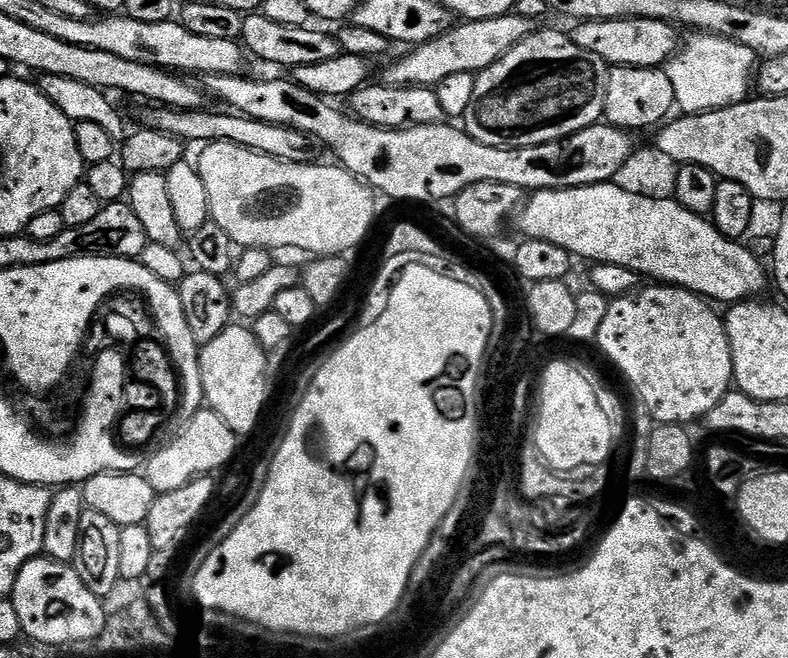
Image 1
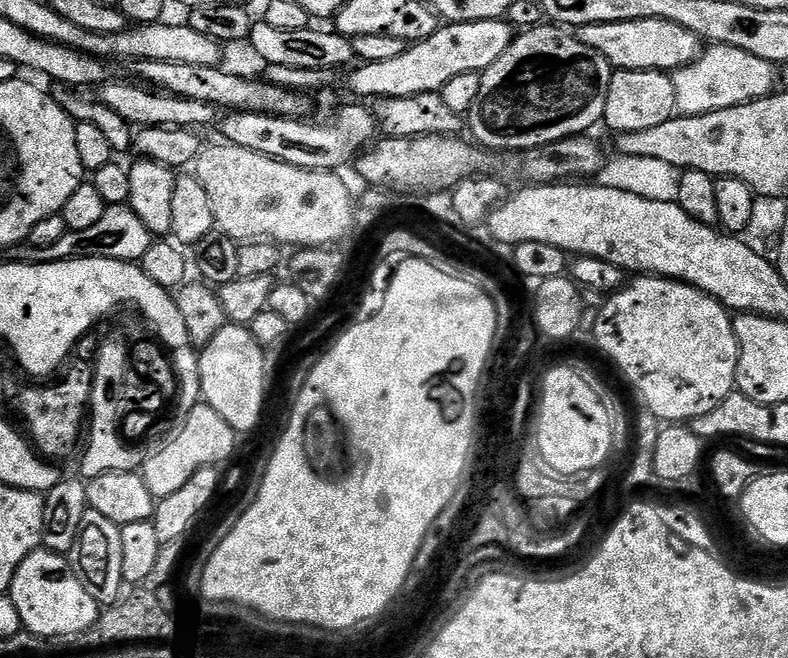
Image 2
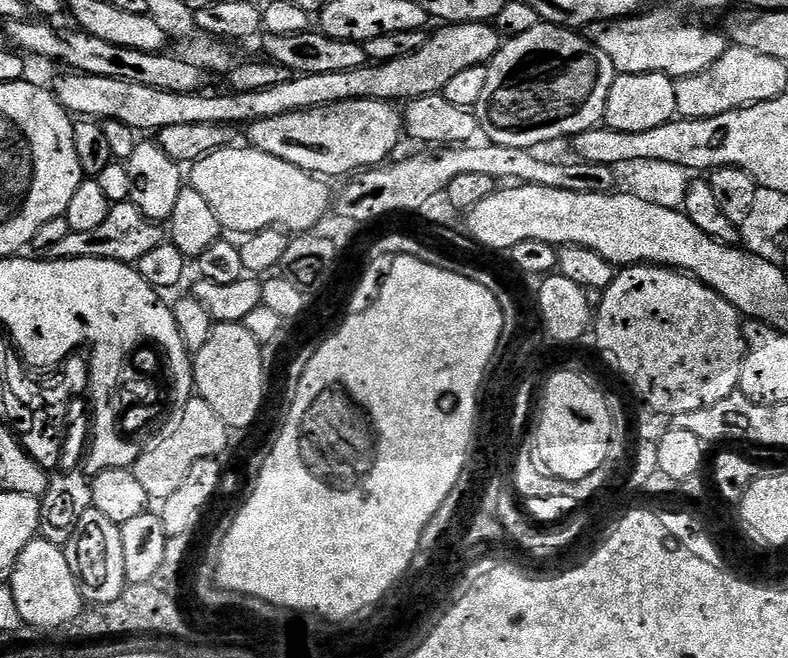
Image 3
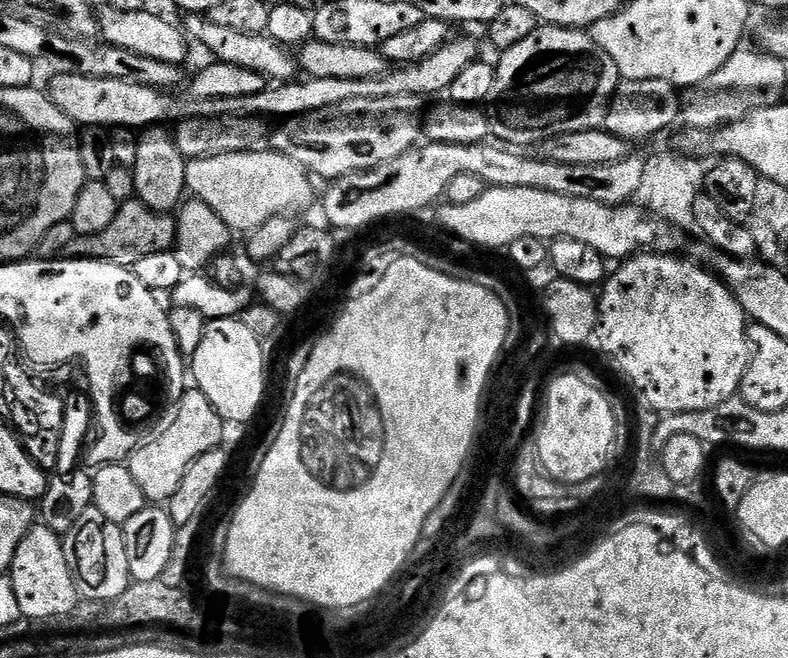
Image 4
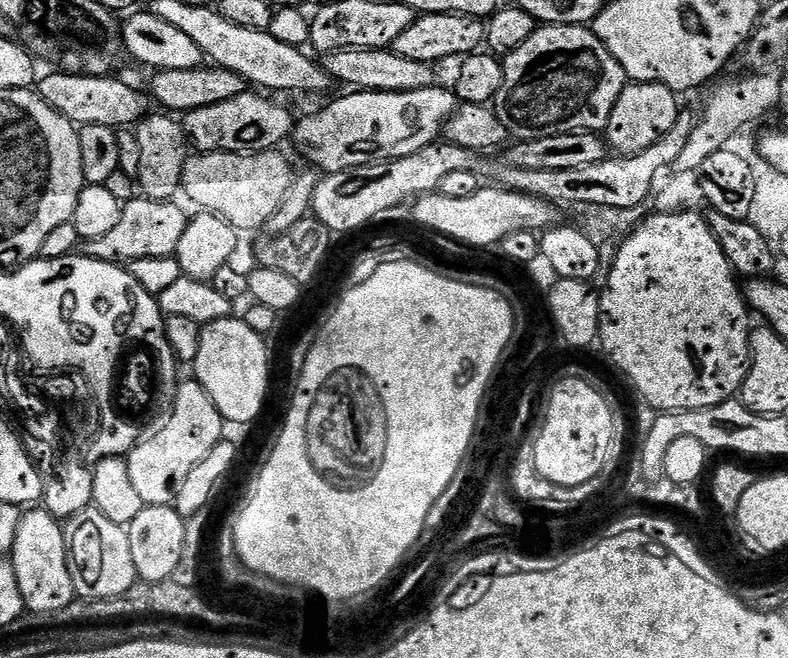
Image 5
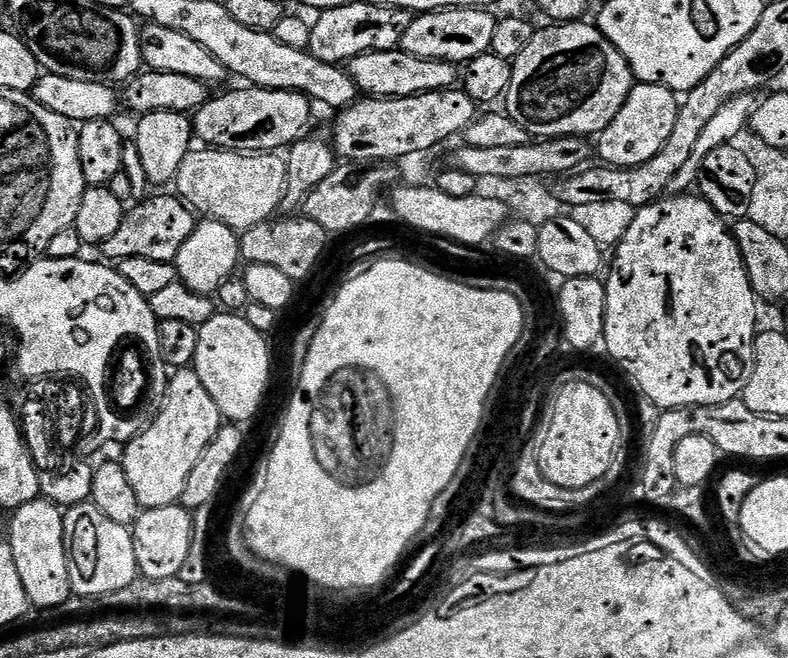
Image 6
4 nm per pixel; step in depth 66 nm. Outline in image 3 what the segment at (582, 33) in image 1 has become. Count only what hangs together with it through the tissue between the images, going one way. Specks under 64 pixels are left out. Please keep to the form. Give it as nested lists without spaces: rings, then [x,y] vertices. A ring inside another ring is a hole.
[[[646,12],[622,20],[589,24],[586,29],[588,39],[614,62],[617,73],[661,72],[673,78],[694,76],[718,62],[730,47],[723,31],[707,32],[683,20],[676,12]]]

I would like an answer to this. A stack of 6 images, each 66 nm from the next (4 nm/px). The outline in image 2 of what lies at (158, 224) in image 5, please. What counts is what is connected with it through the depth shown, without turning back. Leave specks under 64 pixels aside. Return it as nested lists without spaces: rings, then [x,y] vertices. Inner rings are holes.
[[[113,204],[106,210],[106,214],[102,214],[102,219],[96,225],[89,226],[86,230],[68,232],[59,242],[54,242],[54,246],[21,247],[19,259],[30,264],[50,264],[54,260],[75,260],[93,256],[103,260],[138,262],[153,243],[152,232],[146,230],[146,222],[142,222],[142,218],[138,218],[138,214],[134,214],[132,208],[127,204]]]

